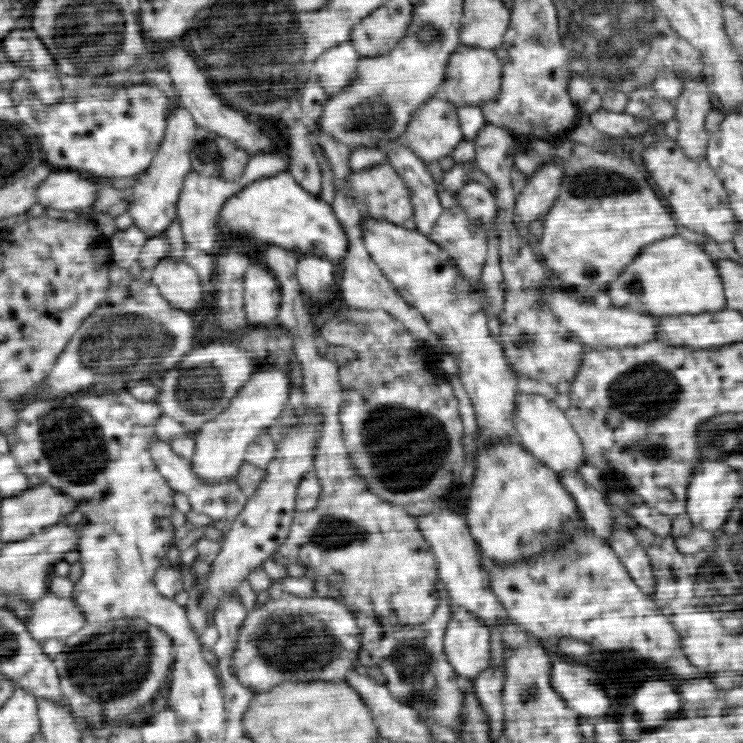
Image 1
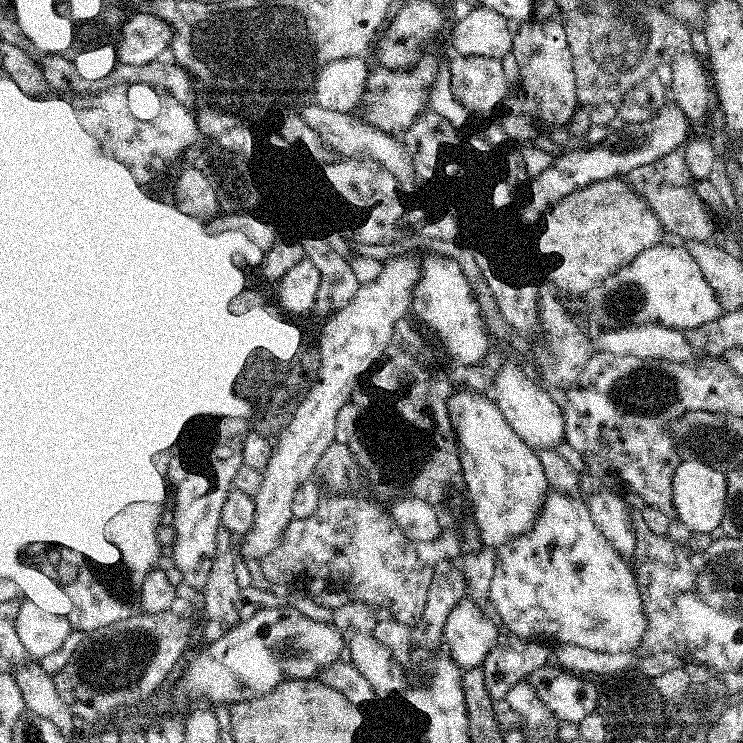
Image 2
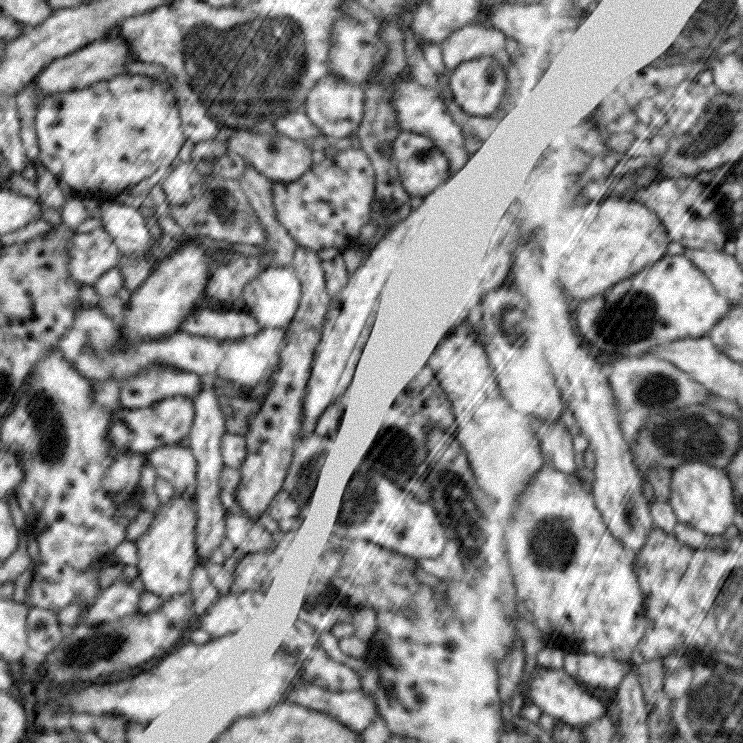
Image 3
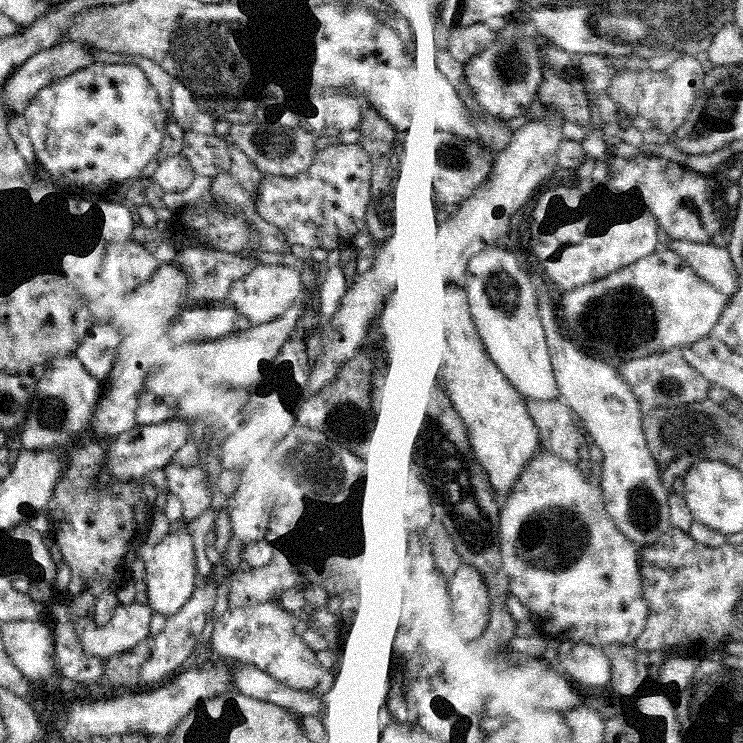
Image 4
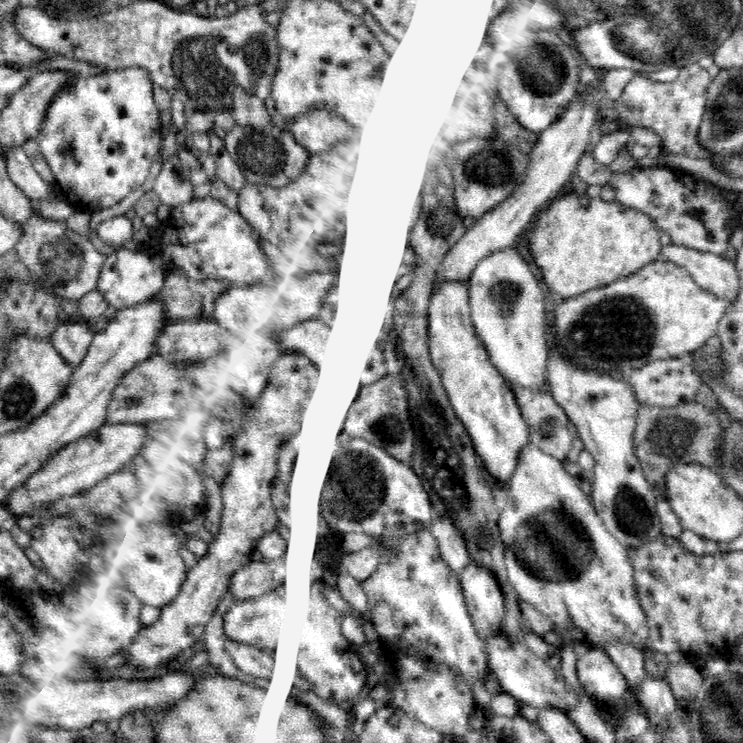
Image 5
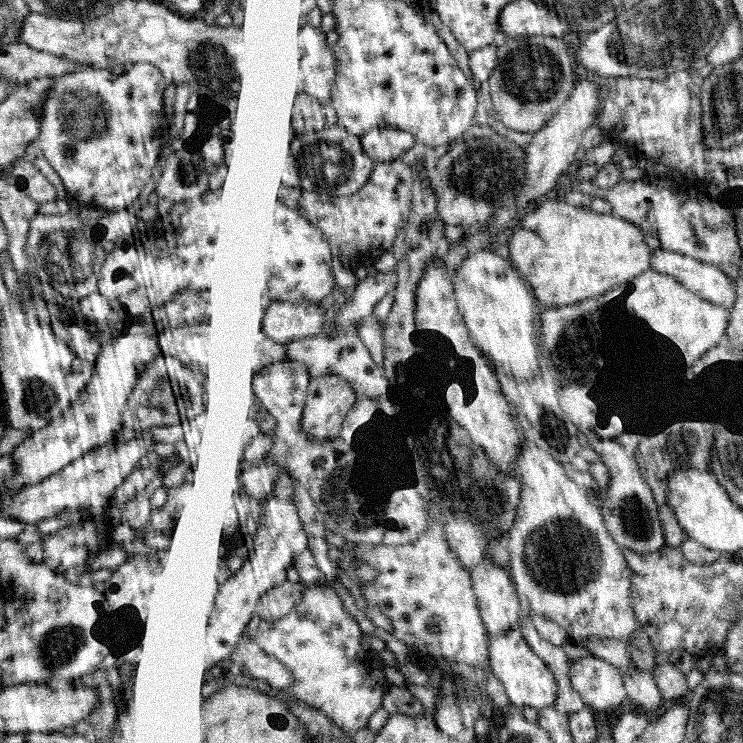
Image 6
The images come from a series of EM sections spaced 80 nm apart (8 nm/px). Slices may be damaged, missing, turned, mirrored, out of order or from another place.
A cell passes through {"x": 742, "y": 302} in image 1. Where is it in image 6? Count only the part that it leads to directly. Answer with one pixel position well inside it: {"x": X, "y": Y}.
{"x": 703, "y": 281}

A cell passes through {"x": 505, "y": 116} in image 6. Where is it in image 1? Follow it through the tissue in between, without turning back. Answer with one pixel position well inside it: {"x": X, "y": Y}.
{"x": 474, "y": 75}

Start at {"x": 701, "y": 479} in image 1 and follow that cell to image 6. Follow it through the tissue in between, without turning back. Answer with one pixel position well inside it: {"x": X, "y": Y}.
{"x": 703, "y": 511}

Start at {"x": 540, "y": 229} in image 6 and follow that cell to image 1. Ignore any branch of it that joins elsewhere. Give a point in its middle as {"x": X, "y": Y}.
{"x": 606, "y": 213}

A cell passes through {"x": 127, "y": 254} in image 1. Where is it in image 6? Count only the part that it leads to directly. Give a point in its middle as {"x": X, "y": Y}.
{"x": 60, "y": 250}

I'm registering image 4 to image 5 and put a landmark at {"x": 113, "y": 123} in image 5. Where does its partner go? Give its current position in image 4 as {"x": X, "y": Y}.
{"x": 109, "y": 113}

